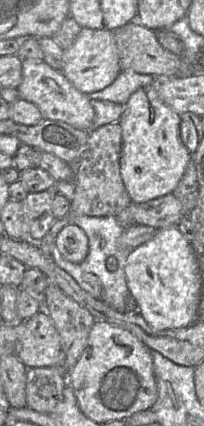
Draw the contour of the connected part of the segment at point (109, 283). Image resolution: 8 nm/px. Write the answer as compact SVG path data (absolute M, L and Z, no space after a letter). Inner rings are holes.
M77 216L71 220L70 224L77 225L81 228L88 238L89 251L83 262L76 264L65 260L56 248L54 242L41 241L40 245L37 246L44 254L50 256L55 264L69 274L91 297L101 300L119 313L129 312L129 310L127 310L127 297L129 297L130 291L127 287L125 266L132 250L119 245L119 239L124 228L120 226L114 216ZM109 257L115 257L117 260L117 268L114 271L109 271L106 267L106 261Z

